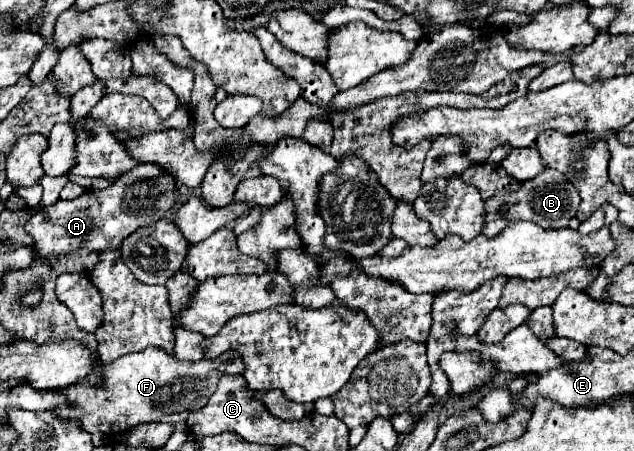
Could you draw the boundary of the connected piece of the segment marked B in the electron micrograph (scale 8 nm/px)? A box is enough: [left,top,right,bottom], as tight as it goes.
[482,168,580,238]

